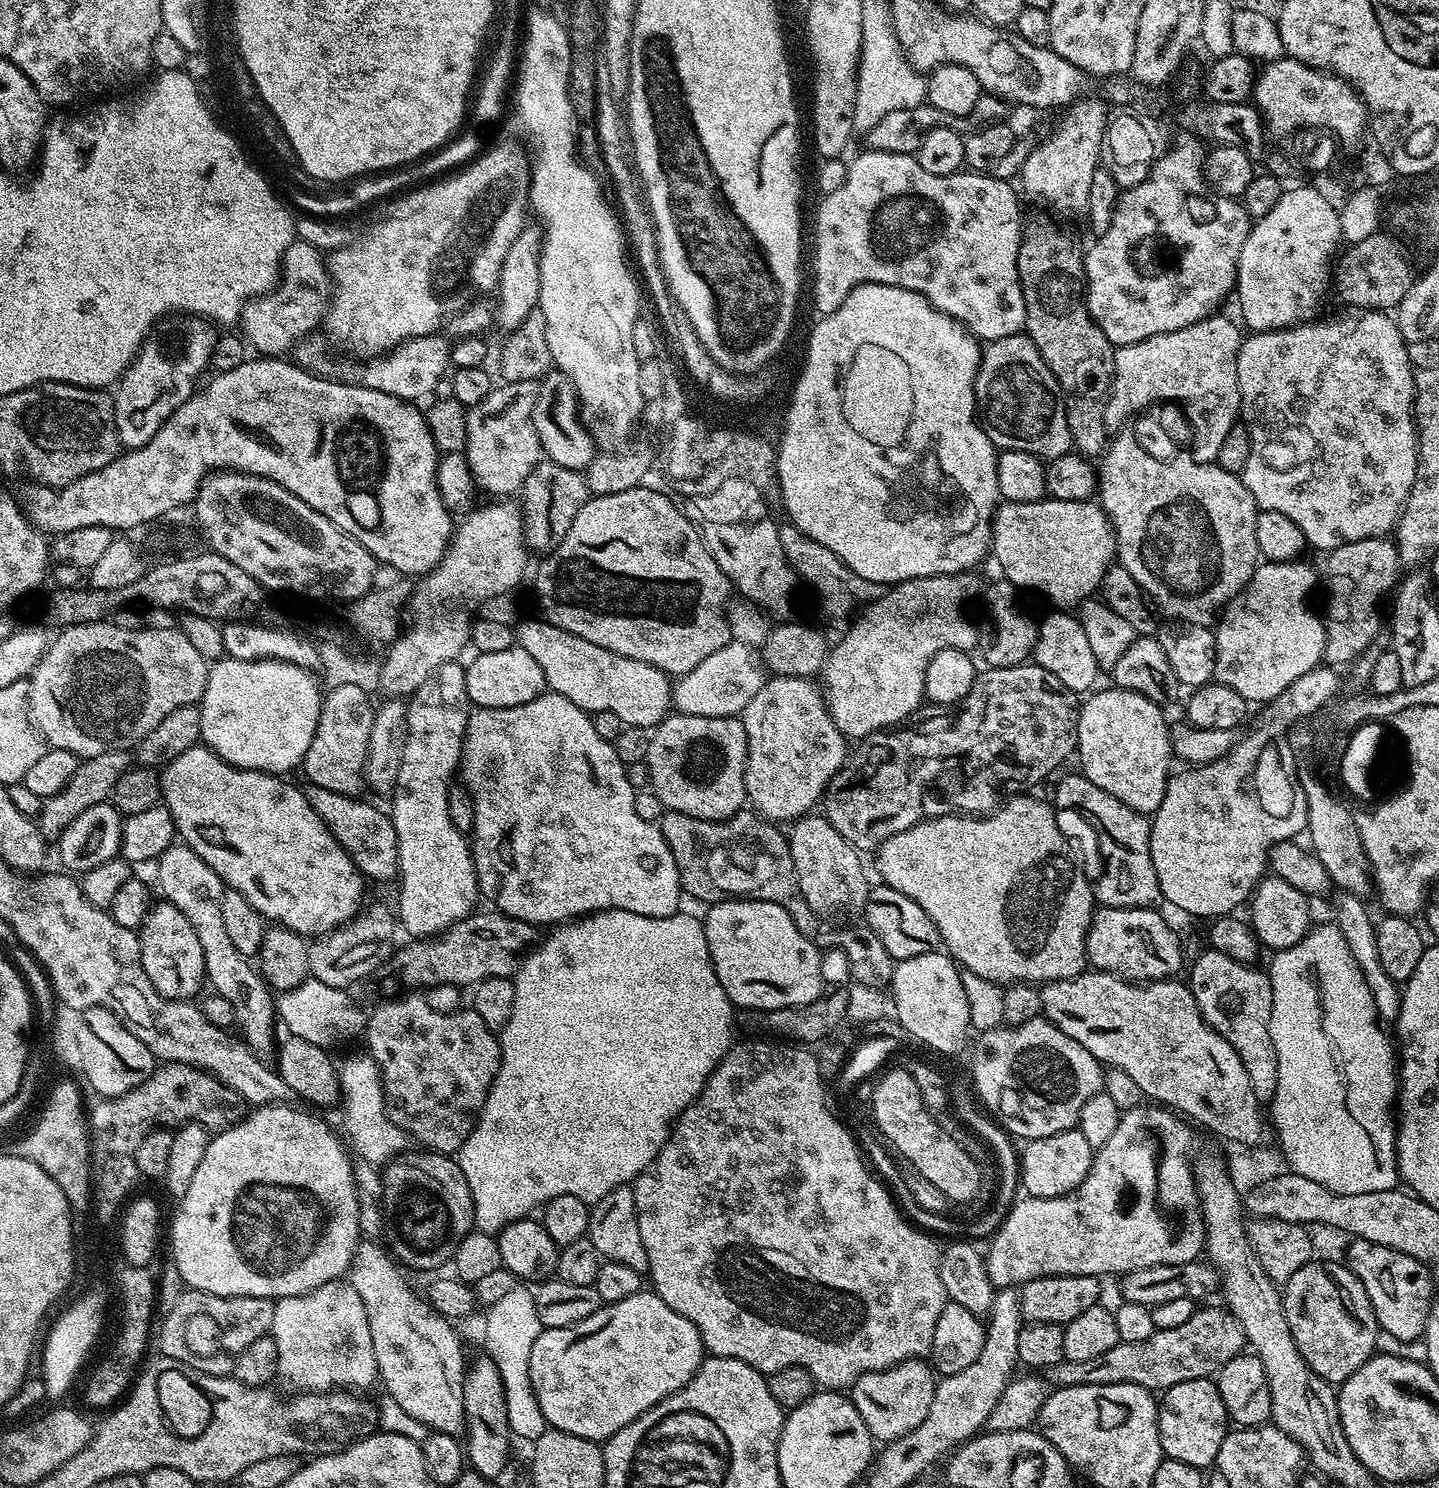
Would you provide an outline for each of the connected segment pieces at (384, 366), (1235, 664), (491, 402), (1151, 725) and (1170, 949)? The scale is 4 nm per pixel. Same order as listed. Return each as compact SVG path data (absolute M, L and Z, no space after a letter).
M444 334L415 336L412 340L403 340L391 352L385 352L368 373L362 377L363 383L374 390L394 394L409 402L420 402L423 396L431 397L439 379L447 377L452 364L453 341Z
M1299 559L1287 562L1264 562L1257 567L1250 582L1222 609L1225 620L1215 625L1216 674L1215 679L1242 694L1249 702L1271 702L1302 674L1317 667L1324 657L1324 620L1308 609L1308 591L1316 584L1316 572Z
M503 382L497 383L486 398L478 406L467 409L468 421L466 422L466 446L464 455L468 457L468 465L472 471L472 477L476 480L477 489L493 492L493 497L504 498L507 492L519 493L520 485L524 483L530 470L538 464L542 458L537 431L534 430L534 406L537 404L537 396L540 393L539 383L530 382Z
M1102 688L1093 691L1085 704L1083 701L1076 717L1074 748L1077 753L1080 751L1082 775L1094 786L1102 786L1106 794L1114 794L1118 802L1126 802L1135 812L1155 814L1162 806L1162 798L1166 798L1168 767L1174 764L1172 733L1169 721L1164 721L1165 709L1125 688Z
M1097 907L1092 914L1092 925L1088 931L1088 958L1093 969L1112 972L1124 980L1147 982L1166 980L1177 975L1184 952L1176 932L1159 916L1156 908L1105 908Z

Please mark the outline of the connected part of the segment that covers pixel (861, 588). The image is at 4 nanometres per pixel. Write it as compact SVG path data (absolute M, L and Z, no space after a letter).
M784 522L779 525L780 541L782 542L782 550L786 554L788 563L792 565L796 571L797 577L801 581L804 580L820 595L820 604L824 607L824 612L828 616L844 616L847 612L855 613L861 606L867 605L870 600L868 591L873 591L874 585L869 580L863 580L858 574L854 574L854 570L850 570L842 563L837 556L833 554L826 546L822 546L818 542L814 542L814 538L810 538L806 534L802 534L802 530L798 530L795 524Z

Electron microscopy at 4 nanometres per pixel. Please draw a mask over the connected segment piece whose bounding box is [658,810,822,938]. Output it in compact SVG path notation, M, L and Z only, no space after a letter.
M741 810L735 812L732 816L729 816L726 820L699 820L698 818L694 818L693 816L687 816L686 814L682 814L681 812L669 812L665 811L663 813L664 817L661 820L658 820L658 827L660 833L662 834L662 838L666 838L666 846L670 846L670 854L674 854L674 862L678 866L678 874L680 875L680 887L683 889L685 893L688 892L693 896L696 900L704 900L708 896L708 884L713 888L714 891L720 892L716 894L723 894L728 898L743 898L746 900L761 900L762 902L774 902L778 906L782 906L787 910L790 914L790 918L793 922L798 926L798 930L804 936L809 938L819 937L822 931L822 918L818 915L814 910L810 908L808 903L806 902L806 898L802 898L802 890L800 889L800 883L798 882L798 874L794 870L794 858L790 854L790 850L788 849L788 837L782 831L779 832L777 825L773 823L773 821L765 820L763 816L760 815L759 812L755 810Z

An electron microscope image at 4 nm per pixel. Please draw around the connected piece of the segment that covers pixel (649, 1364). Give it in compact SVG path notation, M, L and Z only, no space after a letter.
M642 1290L622 1302L604 1304L574 1326L544 1328L530 1352L529 1378L548 1426L578 1438L606 1442L622 1426L686 1387L705 1356L706 1349L696 1327L682 1314L670 1310L655 1291Z

